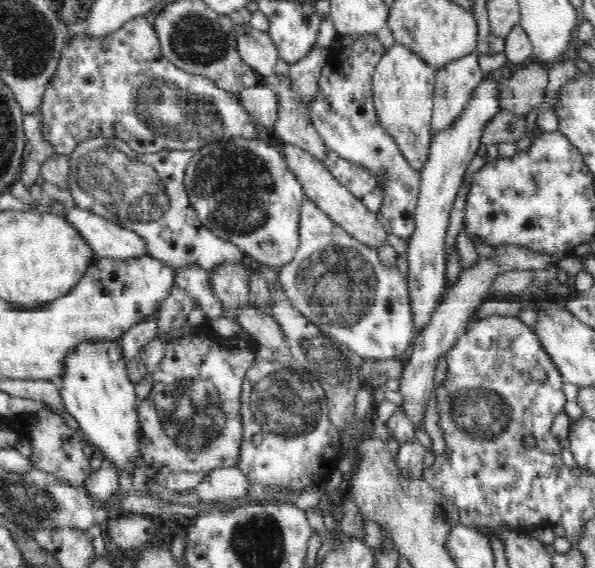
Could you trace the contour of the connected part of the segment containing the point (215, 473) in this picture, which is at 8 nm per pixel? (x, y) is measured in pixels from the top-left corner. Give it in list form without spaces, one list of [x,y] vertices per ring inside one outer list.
[[[236,466],[211,470],[196,486],[200,502],[242,499],[250,490],[248,478]]]

